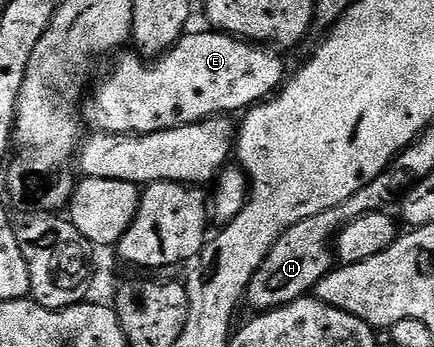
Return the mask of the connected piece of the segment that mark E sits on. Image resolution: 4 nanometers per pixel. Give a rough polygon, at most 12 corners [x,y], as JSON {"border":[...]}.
{"border":[[188,33],[120,53],[86,103],[104,134],[231,116],[285,81],[274,49]]}

